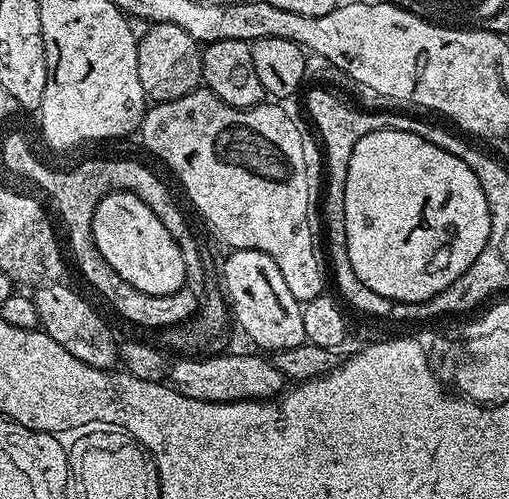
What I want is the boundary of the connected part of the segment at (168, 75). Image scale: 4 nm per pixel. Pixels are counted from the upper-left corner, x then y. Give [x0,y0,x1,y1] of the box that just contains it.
[137,23,203,104]

